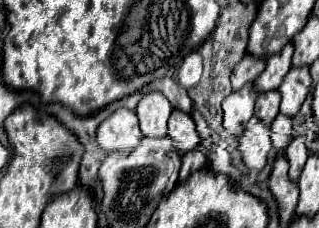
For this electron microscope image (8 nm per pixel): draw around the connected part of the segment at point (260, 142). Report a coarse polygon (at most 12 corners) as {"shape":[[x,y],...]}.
{"shape":[[253,117],[239,137],[247,169],[261,171],[271,131]]}

